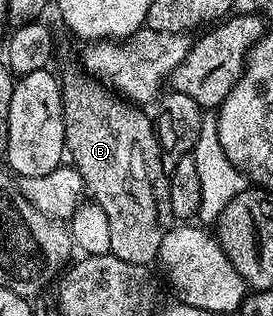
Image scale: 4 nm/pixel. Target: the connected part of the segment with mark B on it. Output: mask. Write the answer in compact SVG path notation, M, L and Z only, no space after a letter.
M63 73L60 78L62 115L66 121L66 149L69 157L74 157L72 165L80 172L83 183L88 187L89 197L108 216L110 253L130 264L150 266L157 259L164 236L176 222L169 200L168 166L162 163L164 155L162 147L158 145L158 131L151 115L150 118L146 115L145 109L127 104L105 85L91 80L85 73L82 74Z

